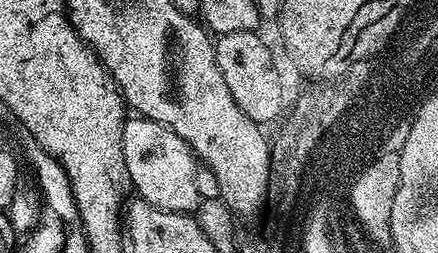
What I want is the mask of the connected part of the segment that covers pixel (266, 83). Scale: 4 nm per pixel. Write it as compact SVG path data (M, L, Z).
M257 32L221 34L214 43L215 61L243 113L254 119L256 124L266 125L266 122L274 120L277 116L278 119L283 112L282 81L271 51L264 47L259 37Z

